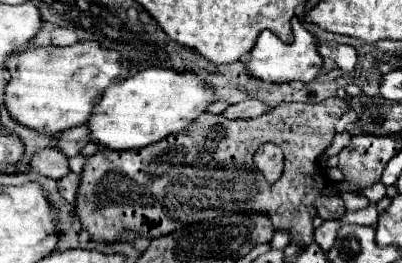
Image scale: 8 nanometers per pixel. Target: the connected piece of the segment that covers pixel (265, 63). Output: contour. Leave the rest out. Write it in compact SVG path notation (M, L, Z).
M294 16L291 20L293 33L295 33L295 41L293 43L283 43L273 31L261 31L253 51L251 51L251 59L247 63L249 73L253 77L261 77L263 81L273 81L273 83L287 83L293 79L301 79L305 83L313 81L321 67L323 67L323 57L319 55L319 47L315 41L315 35L309 33L298 17Z

